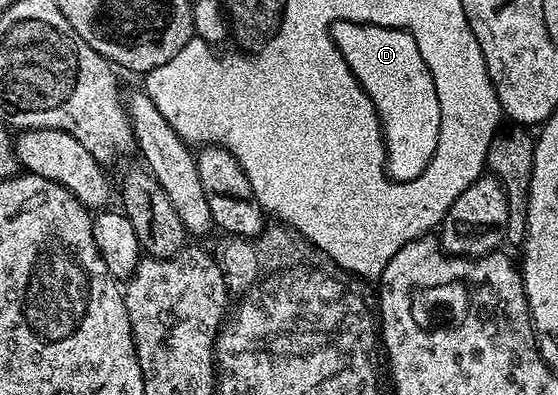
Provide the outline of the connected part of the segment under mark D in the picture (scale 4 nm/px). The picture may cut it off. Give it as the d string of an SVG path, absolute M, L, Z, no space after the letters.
M348 19L333 23L330 34L346 65L350 65L360 87L370 97L376 116L380 119L388 178L394 183L405 183L422 177L437 149L442 129L442 109L438 105L438 89L434 85L434 77L426 61L422 61L420 43L414 41L414 37L403 27L379 27L373 23L352 23Z

